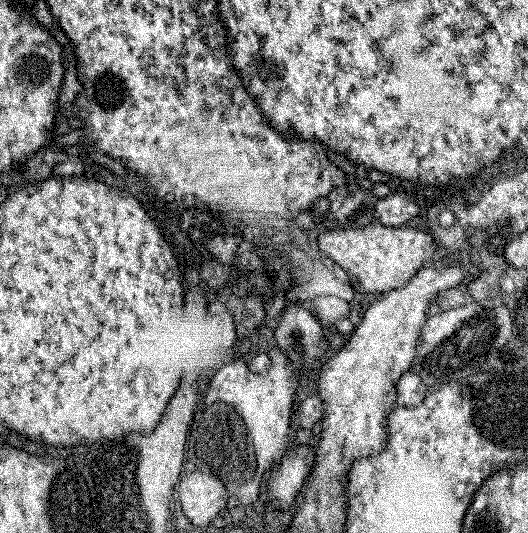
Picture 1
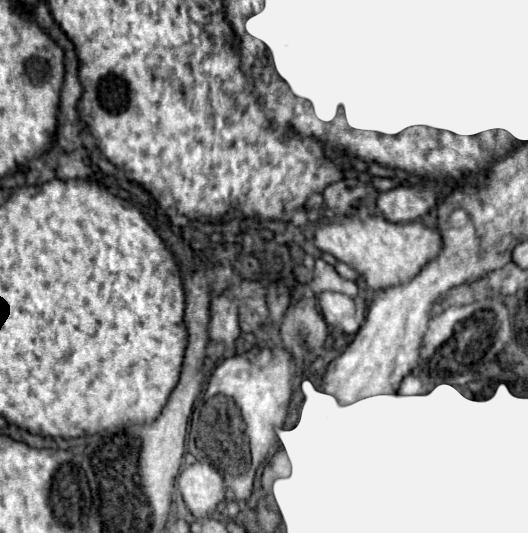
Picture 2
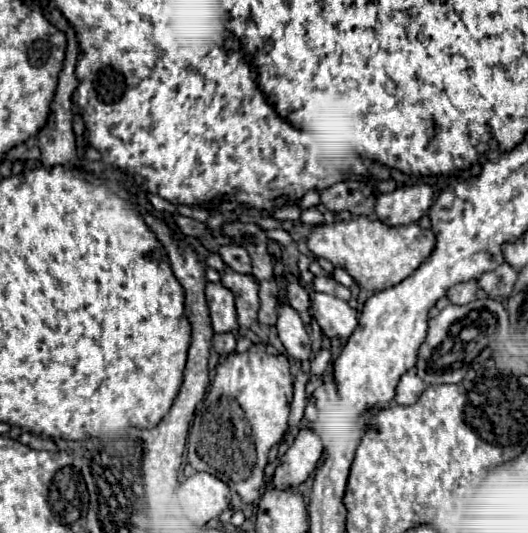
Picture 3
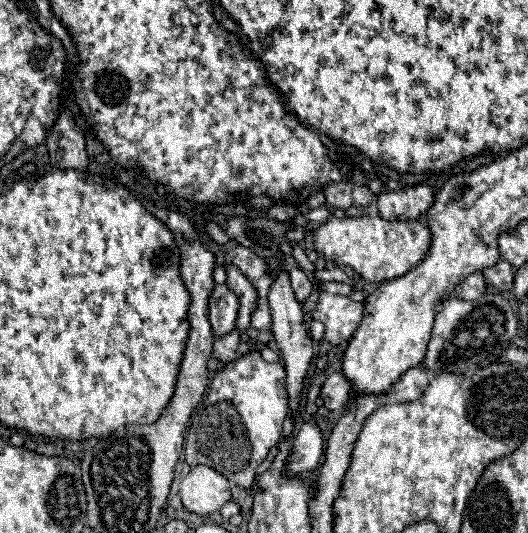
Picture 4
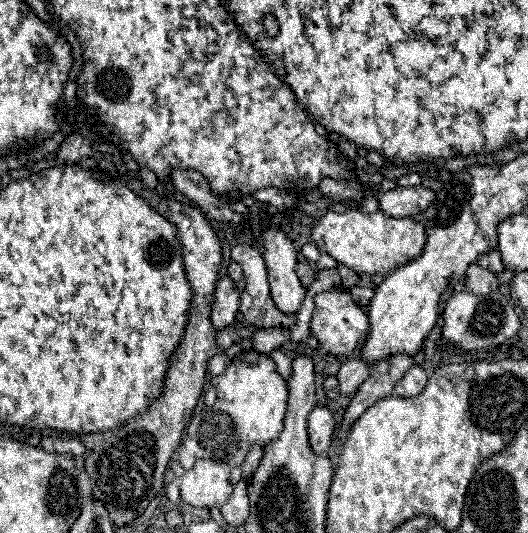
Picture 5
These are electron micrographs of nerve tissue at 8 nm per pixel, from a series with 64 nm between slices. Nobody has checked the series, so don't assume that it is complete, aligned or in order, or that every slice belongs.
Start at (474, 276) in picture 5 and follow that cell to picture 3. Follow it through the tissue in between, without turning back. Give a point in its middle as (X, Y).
(462, 294)

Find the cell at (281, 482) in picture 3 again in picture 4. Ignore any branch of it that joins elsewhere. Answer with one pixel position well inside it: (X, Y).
(308, 447)

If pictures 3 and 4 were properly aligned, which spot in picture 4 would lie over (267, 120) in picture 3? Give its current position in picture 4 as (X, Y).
(271, 120)

